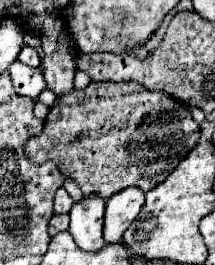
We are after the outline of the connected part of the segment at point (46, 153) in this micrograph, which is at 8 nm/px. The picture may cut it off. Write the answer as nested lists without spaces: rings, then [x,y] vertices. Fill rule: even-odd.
[[[91,82],[91,84],[89,84],[87,88],[83,88],[83,90],[71,90],[69,94],[65,94],[65,96],[61,96],[61,98],[55,100],[55,104],[51,106],[51,110],[49,110],[49,114],[47,114],[47,118],[45,118],[45,128],[43,128],[43,132],[41,132],[39,136],[31,138],[31,140],[25,144],[25,152],[27,152],[29,158],[33,158],[35,164],[53,160],[53,162],[61,168],[61,174],[73,178],[73,180],[79,184],[79,188],[83,190],[85,196],[89,196],[89,192],[97,192],[101,198],[109,198],[109,196],[113,196],[113,194],[117,194],[117,192],[121,192],[123,188],[129,188],[129,186],[137,186],[137,188],[141,188],[141,190],[145,190],[145,192],[153,190],[157,184],[161,184],[161,182],[167,178],[167,174],[171,174],[171,172],[177,168],[177,164],[191,152],[191,148],[197,144],[197,140],[199,140],[199,124],[191,118],[191,114],[187,112],[187,108],[183,108],[181,104],[177,104],[175,100],[171,100],[169,96],[165,96],[165,94],[161,94],[161,92],[149,92],[147,88],[141,88],[139,84],[125,84],[125,82],[121,82],[121,84],[117,84],[117,82]]]

